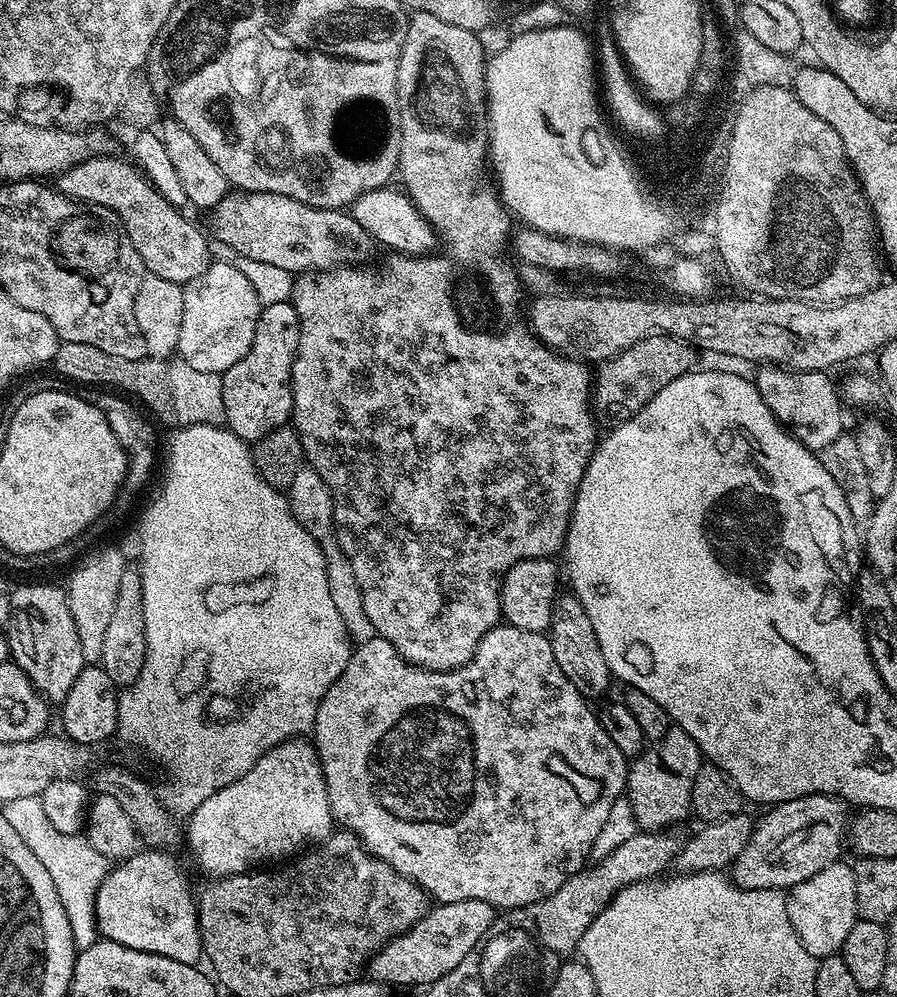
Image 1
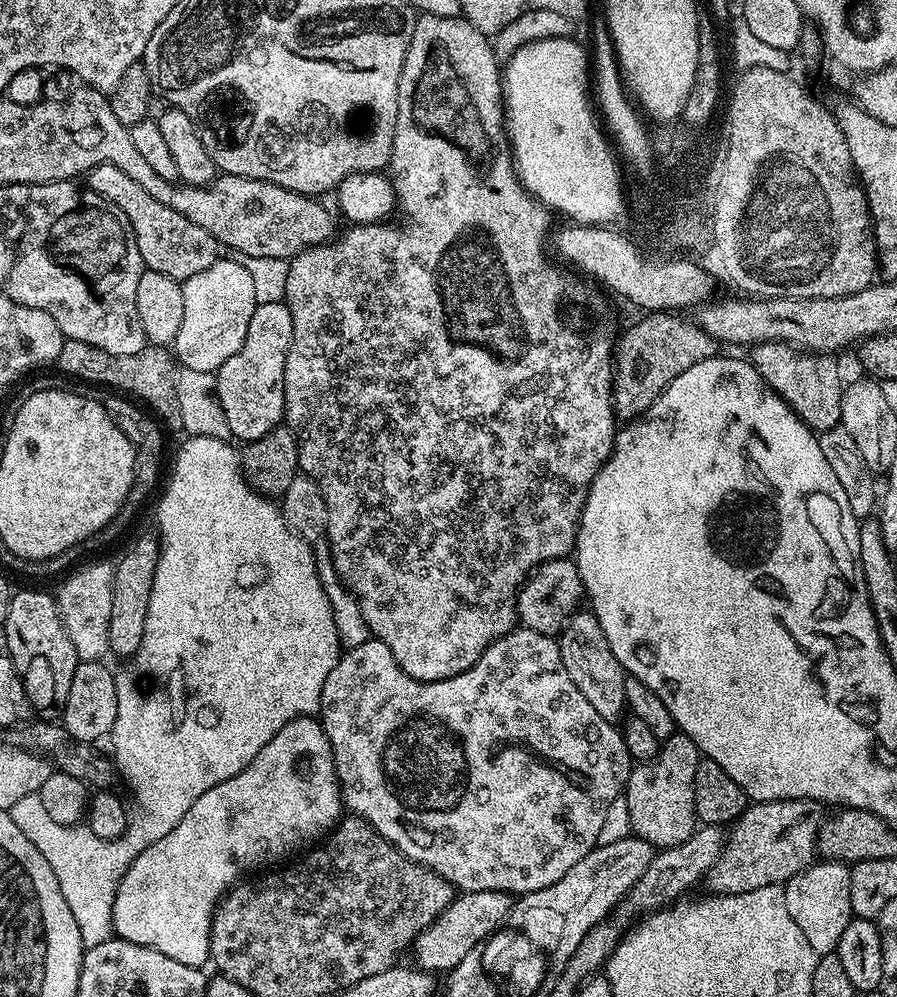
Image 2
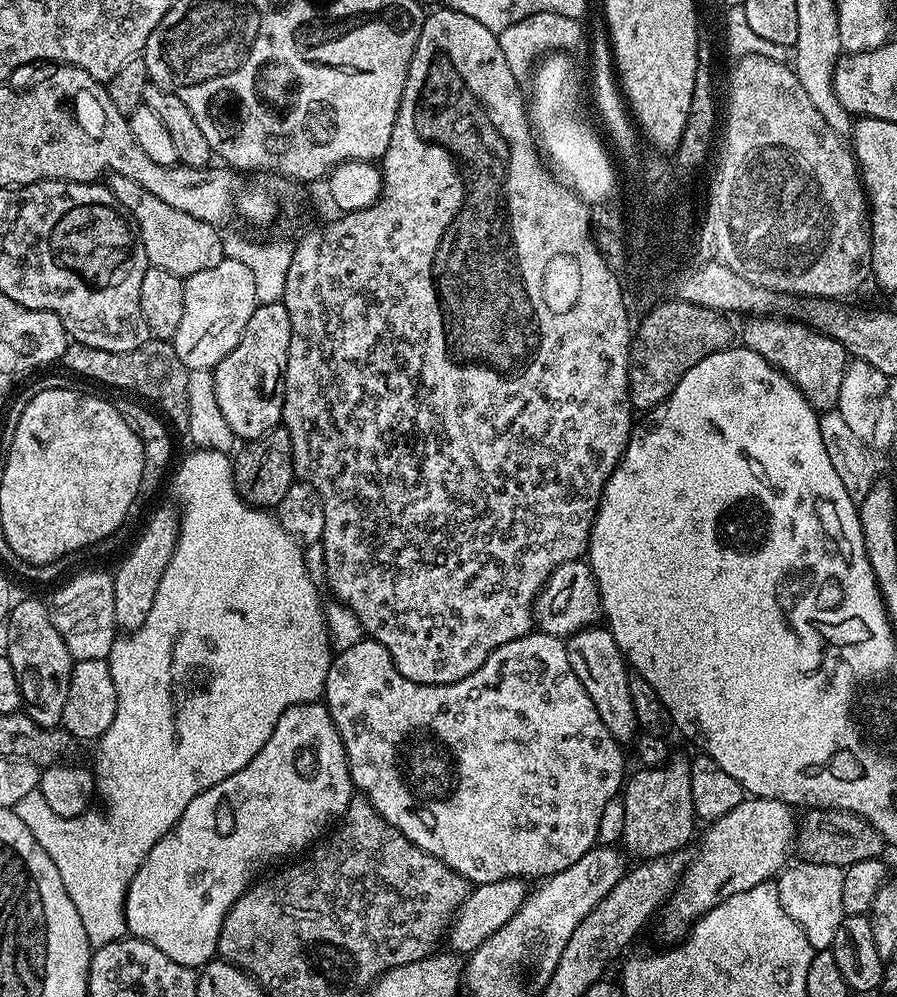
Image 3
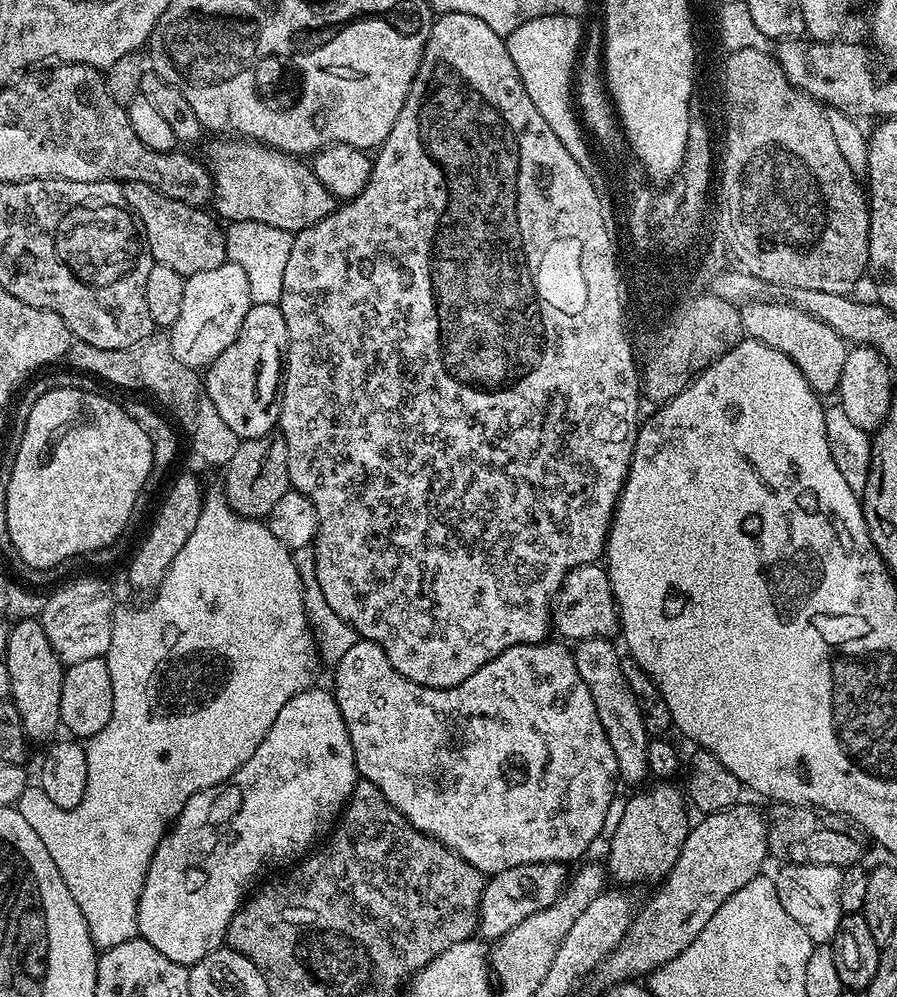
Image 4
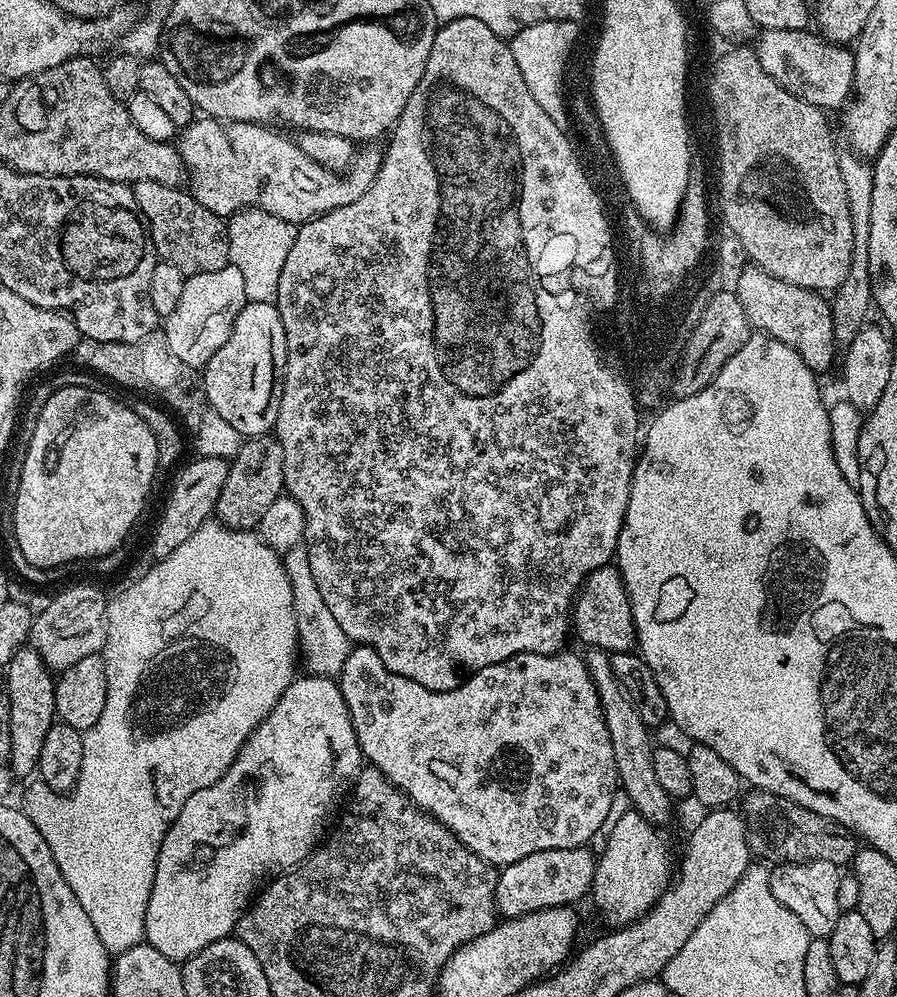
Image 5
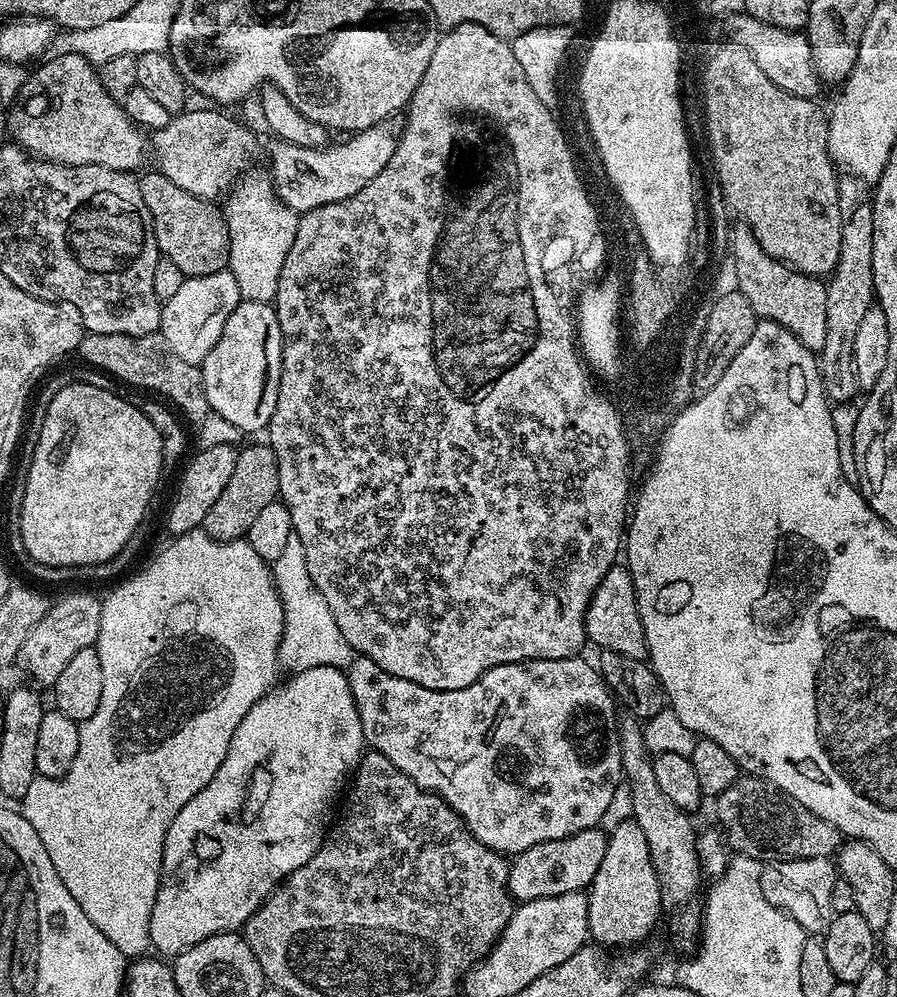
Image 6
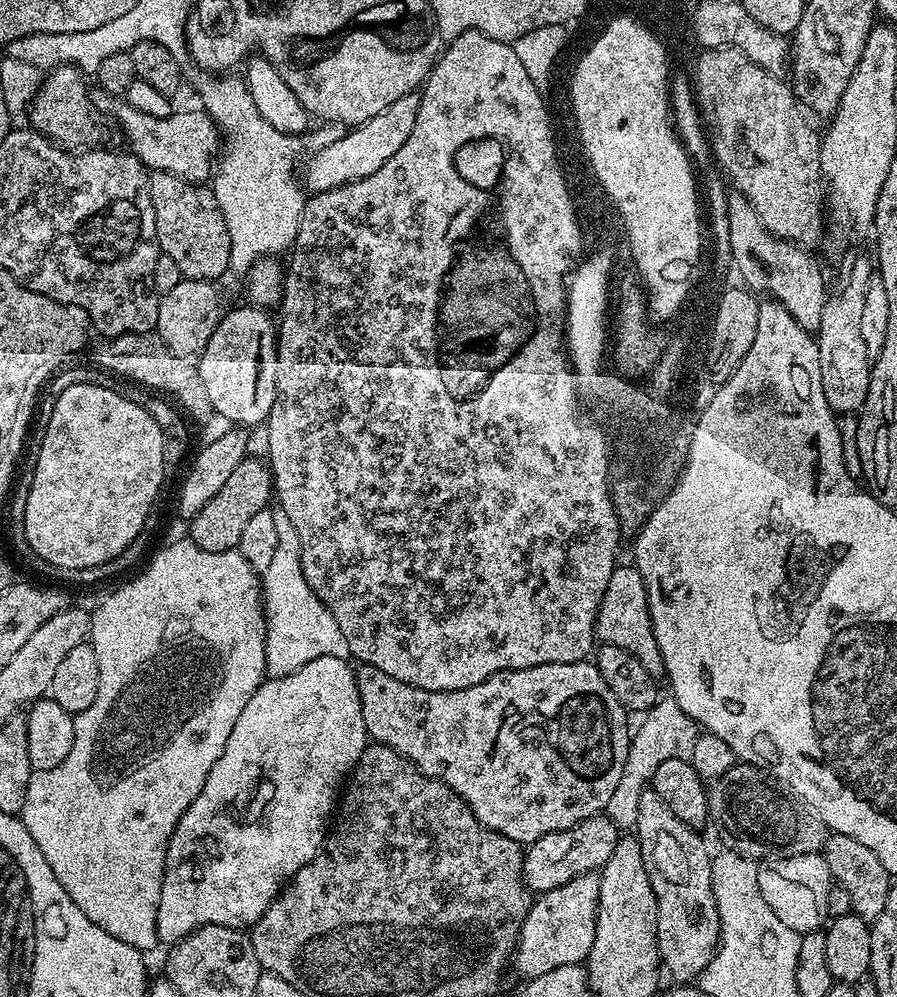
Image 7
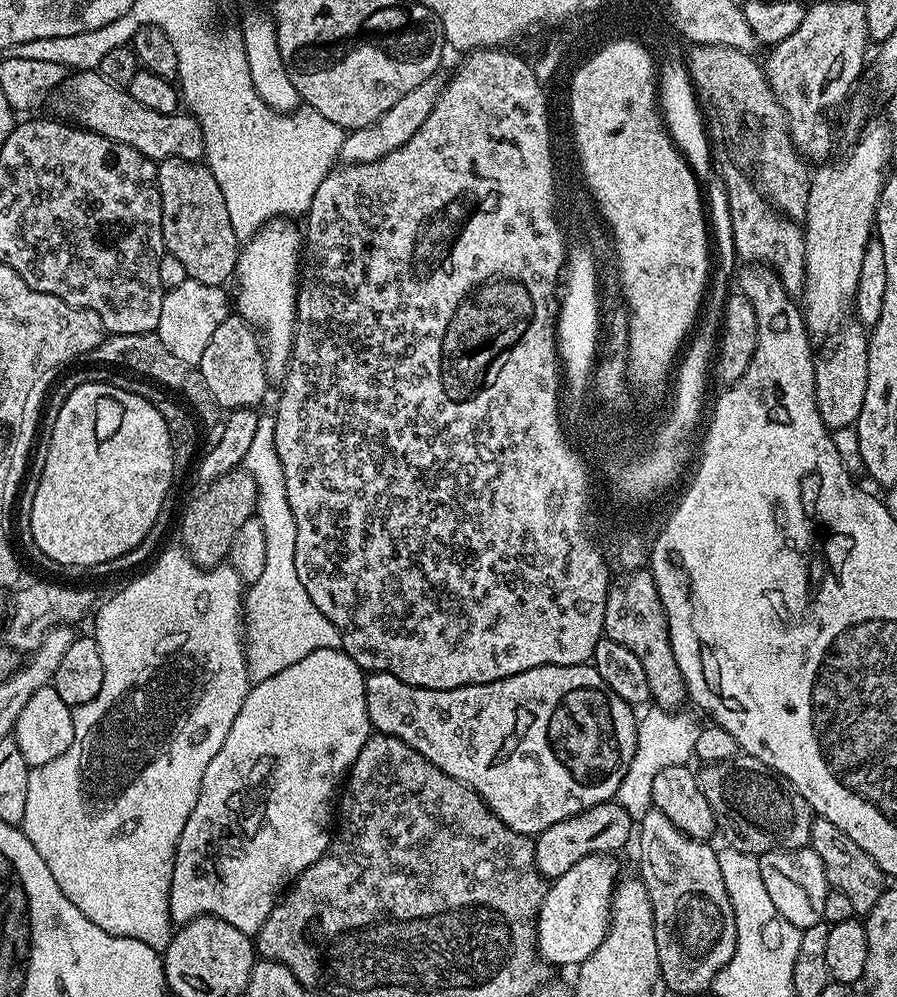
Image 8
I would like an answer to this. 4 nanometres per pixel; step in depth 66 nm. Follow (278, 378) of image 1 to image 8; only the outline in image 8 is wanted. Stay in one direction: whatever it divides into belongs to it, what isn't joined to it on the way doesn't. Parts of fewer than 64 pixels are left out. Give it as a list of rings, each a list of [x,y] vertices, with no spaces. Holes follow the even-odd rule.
[[[229,314],[226,322],[214,330],[214,338],[210,338],[210,346],[206,346],[206,354],[202,354],[198,367],[202,378],[206,378],[206,386],[210,386],[210,394],[214,394],[221,409],[256,408],[268,392],[270,377],[264,365],[261,337],[239,314]]]

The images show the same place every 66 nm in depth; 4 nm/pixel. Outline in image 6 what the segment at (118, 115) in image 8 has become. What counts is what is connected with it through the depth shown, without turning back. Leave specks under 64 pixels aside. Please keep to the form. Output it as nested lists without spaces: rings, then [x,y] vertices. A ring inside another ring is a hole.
[[[212,106],[204,107],[208,108],[194,109],[195,107],[193,107],[191,110],[173,115],[170,123],[162,126],[162,130],[151,133],[150,152],[151,155],[152,152],[156,155],[155,167],[166,178],[170,178],[170,182],[174,182],[174,186],[182,186],[182,190],[186,190],[186,194],[194,194],[203,200],[216,202],[241,179],[242,173],[249,167],[249,165],[247,166],[248,155],[255,150],[256,140],[246,125],[239,124],[234,117],[224,113],[227,111],[217,110]]]

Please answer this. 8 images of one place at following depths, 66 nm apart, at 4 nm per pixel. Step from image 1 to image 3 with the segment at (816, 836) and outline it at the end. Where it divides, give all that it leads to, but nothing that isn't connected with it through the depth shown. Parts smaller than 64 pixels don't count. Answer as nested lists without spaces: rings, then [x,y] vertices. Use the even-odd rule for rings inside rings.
[[[745,798],[741,804],[734,806],[730,814],[722,814],[722,818],[711,821],[700,840],[700,849],[689,859],[688,869],[680,876],[676,889],[668,897],[659,913],[660,928],[672,939],[679,941],[691,929],[693,923],[704,916],[714,906],[726,902],[734,894],[742,894],[746,890],[754,890],[754,886],[769,883],[785,867],[784,859],[794,848],[794,816],[793,805],[784,804],[780,800],[762,800]]]

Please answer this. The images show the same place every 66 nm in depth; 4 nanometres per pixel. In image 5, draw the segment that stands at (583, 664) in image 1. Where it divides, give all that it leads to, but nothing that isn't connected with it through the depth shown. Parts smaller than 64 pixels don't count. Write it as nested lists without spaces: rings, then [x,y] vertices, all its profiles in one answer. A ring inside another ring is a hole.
[[[588,648],[583,653],[583,658],[590,678],[598,690],[598,702],[606,718],[606,730],[610,730],[619,787],[629,796],[631,807],[636,812],[642,814],[651,824],[664,826],[672,816],[674,800],[666,790],[662,790],[658,777],[654,775],[653,733],[646,726],[646,722],[642,722],[642,714],[638,714],[634,702],[630,702],[630,694],[626,694],[622,682],[618,682],[611,655],[600,648]]]

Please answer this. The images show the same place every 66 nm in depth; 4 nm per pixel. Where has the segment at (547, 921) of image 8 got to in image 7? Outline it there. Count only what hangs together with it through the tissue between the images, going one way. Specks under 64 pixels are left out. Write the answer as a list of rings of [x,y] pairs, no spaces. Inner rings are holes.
[[[587,872],[585,876],[537,895],[532,908],[520,927],[520,939],[516,942],[514,968],[524,978],[541,976],[546,970],[554,970],[567,964],[583,965],[590,954],[596,929],[596,907],[600,893],[600,877],[596,872]]]

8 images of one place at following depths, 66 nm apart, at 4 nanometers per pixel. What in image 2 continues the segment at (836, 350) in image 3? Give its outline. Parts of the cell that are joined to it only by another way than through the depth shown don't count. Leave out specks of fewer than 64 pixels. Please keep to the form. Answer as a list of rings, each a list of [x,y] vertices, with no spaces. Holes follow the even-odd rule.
[[[777,340],[753,344],[750,352],[750,363],[758,370],[758,374],[762,374],[764,381],[772,385],[792,407],[800,421],[817,433],[840,424],[846,384],[840,381],[840,368],[836,365],[835,355],[801,350]]]

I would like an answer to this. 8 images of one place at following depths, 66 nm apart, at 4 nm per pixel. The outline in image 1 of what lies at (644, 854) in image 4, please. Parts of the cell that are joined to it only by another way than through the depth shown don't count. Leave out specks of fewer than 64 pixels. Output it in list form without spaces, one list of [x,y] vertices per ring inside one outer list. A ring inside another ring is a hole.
[[[675,726],[662,738],[651,741],[628,765],[626,801],[632,807],[635,827],[645,832],[662,832],[680,826],[692,812],[694,774],[698,774],[702,757],[694,738]]]

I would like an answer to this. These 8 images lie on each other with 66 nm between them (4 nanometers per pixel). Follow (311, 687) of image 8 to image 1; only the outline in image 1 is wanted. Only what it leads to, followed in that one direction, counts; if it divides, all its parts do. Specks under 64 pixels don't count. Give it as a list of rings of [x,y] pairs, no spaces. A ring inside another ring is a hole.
[[[293,738],[262,754],[242,778],[222,786],[195,808],[186,820],[186,844],[188,840],[197,866],[209,872],[209,877],[219,878],[238,876],[263,865],[263,860],[291,857],[305,846],[327,840],[333,831],[316,745],[304,738]],[[137,850],[109,871],[96,895],[96,931],[105,940],[113,940],[134,950],[146,950],[150,954],[162,954],[174,958],[174,962],[196,964],[202,956],[194,892],[188,889],[188,880],[179,862],[164,850]]]

